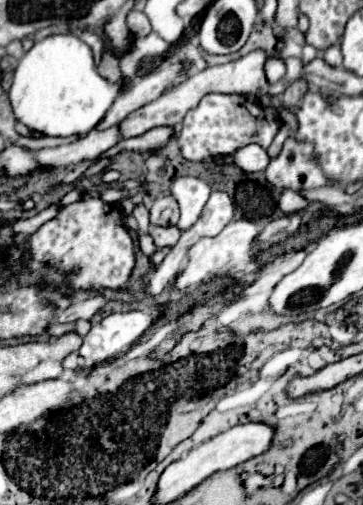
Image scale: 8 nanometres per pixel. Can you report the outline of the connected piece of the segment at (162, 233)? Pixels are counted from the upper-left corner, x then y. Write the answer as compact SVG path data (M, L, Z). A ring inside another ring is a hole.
M150 227L150 235L154 239L154 245L160 247L172 247L180 239L180 229L178 227Z

